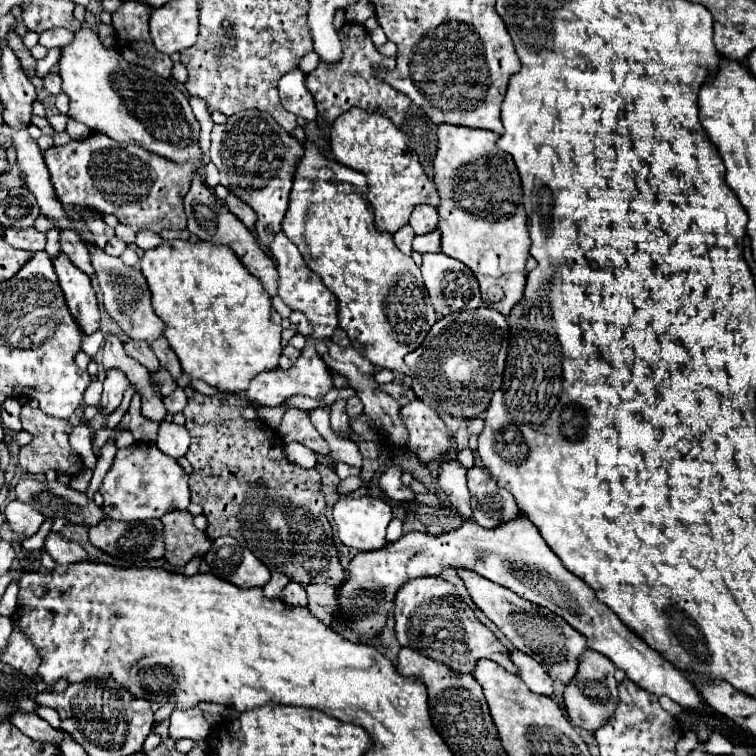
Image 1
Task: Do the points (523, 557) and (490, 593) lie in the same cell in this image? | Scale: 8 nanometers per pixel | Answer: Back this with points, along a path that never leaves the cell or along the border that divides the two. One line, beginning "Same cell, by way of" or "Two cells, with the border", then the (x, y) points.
Two cells, with the border (459, 570), (477, 572), (483, 578), (491, 580), (491, 582), (499, 584), (499, 586), (504, 586), (521, 596), (521, 598), (530, 600), (535, 604)

